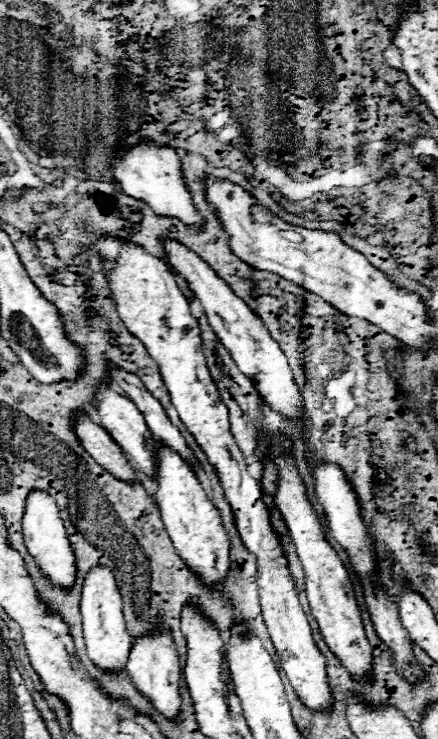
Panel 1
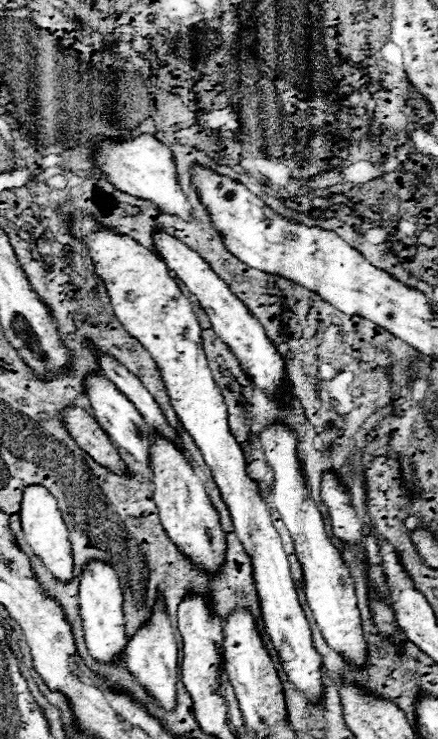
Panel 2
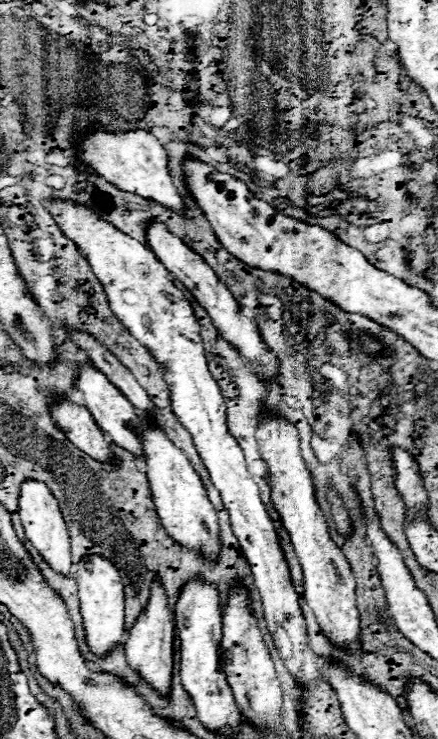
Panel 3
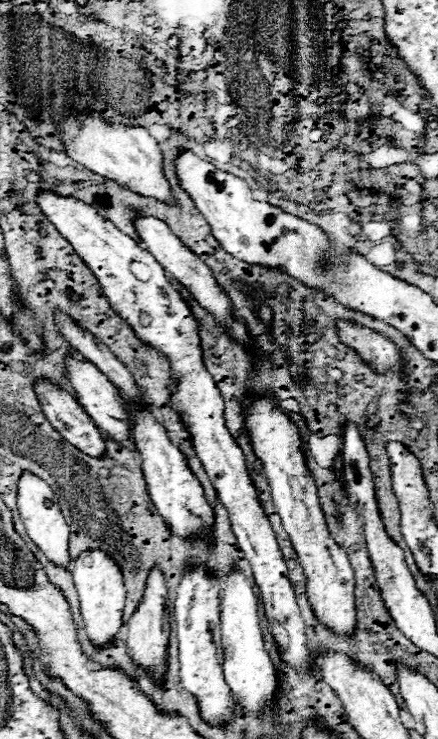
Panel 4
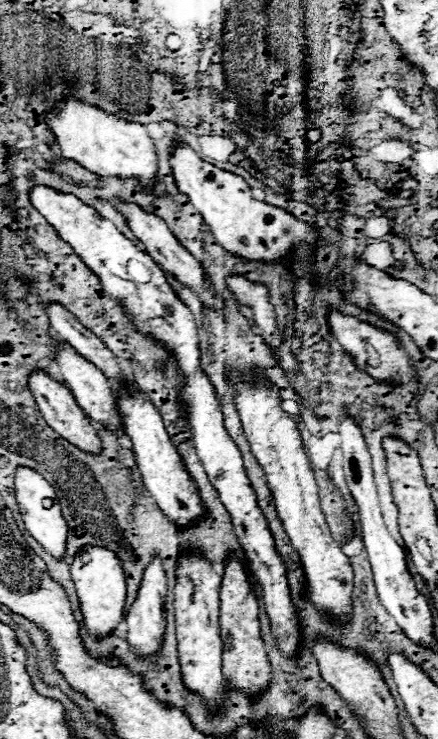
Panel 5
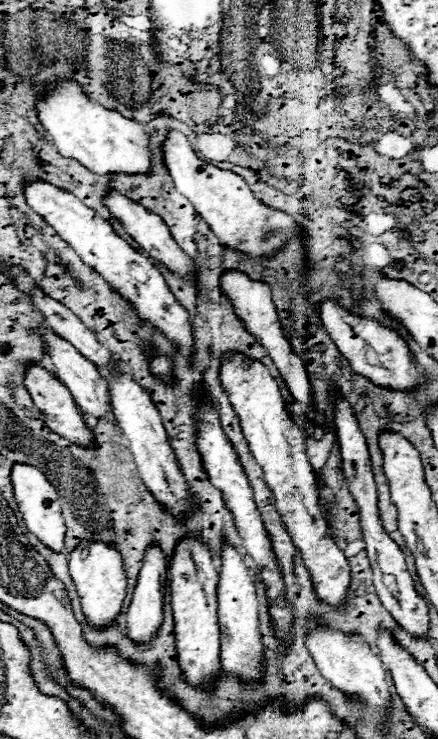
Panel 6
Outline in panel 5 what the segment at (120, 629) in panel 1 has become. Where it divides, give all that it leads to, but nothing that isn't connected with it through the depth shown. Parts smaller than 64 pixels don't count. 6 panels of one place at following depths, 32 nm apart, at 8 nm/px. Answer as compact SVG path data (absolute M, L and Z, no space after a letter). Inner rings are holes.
M84 546L72 556L70 574L80 598L80 610L88 632L108 634L110 630L116 630L126 600L126 578L118 556L104 546Z

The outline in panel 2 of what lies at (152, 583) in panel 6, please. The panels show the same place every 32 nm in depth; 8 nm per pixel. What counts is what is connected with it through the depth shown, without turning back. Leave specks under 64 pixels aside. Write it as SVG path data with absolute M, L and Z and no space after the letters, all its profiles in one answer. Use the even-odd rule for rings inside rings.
M164 598L152 606L152 616L144 626L140 626L128 640L126 644L126 666L128 670L138 678L138 682L150 690L150 694L156 696L162 708L170 710L176 704L174 698L174 684L176 684L176 640L174 640L174 630L166 614Z

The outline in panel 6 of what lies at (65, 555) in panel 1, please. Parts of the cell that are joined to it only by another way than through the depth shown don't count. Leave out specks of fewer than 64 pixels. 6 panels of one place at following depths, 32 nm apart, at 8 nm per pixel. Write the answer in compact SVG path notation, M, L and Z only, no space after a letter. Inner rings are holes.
M16 462L12 466L12 488L14 488L14 498L18 504L18 510L28 526L28 530L40 540L44 542L48 548L52 548L54 552L60 552L64 546L64 534L66 534L66 526L64 526L64 518L60 512L60 500L58 494L54 490L54 486L48 482L48 478L34 466L30 464L20 464Z

